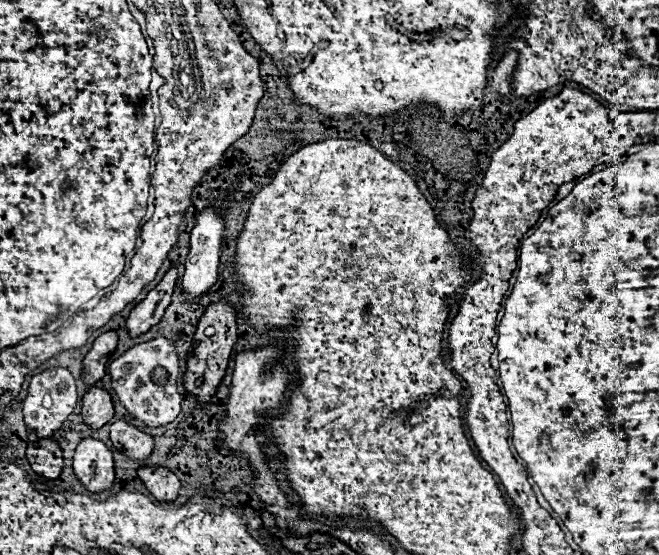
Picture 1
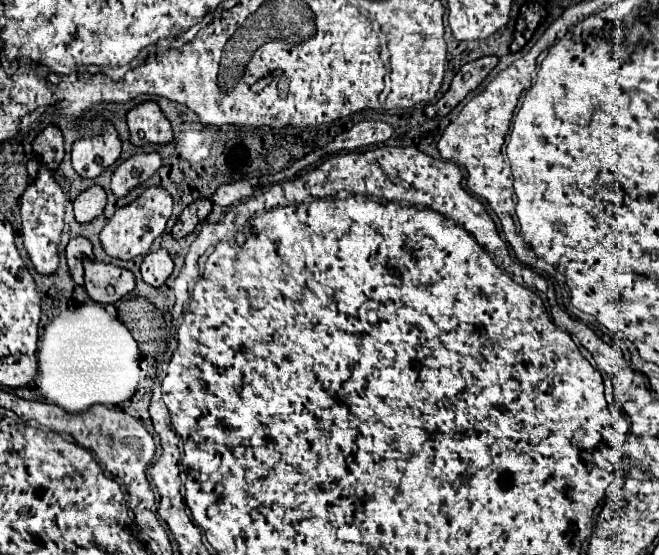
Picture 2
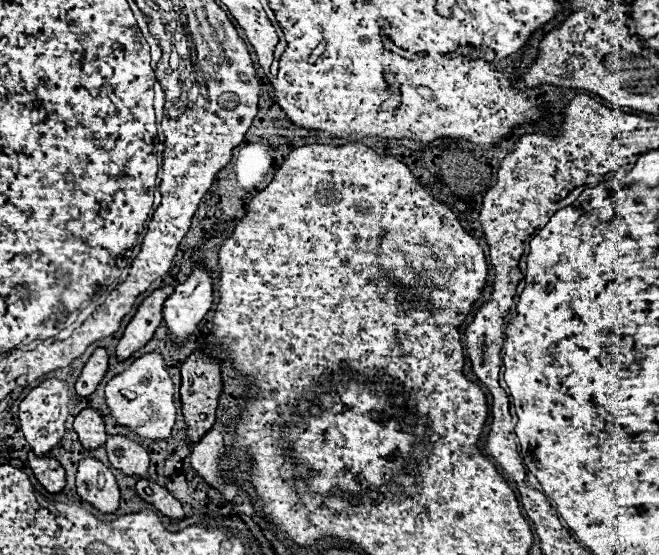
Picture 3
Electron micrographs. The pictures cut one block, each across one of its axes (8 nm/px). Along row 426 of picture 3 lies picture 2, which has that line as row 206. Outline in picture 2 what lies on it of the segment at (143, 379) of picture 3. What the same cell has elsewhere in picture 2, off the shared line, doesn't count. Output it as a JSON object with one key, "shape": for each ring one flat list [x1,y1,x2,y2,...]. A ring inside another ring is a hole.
{"shape":[[148,188,136,202,116,210,110,222,100,232,100,244,104,252,118,260,132,260,136,256,146,256,152,242,164,232,166,222,172,214,172,198,164,188]]}

